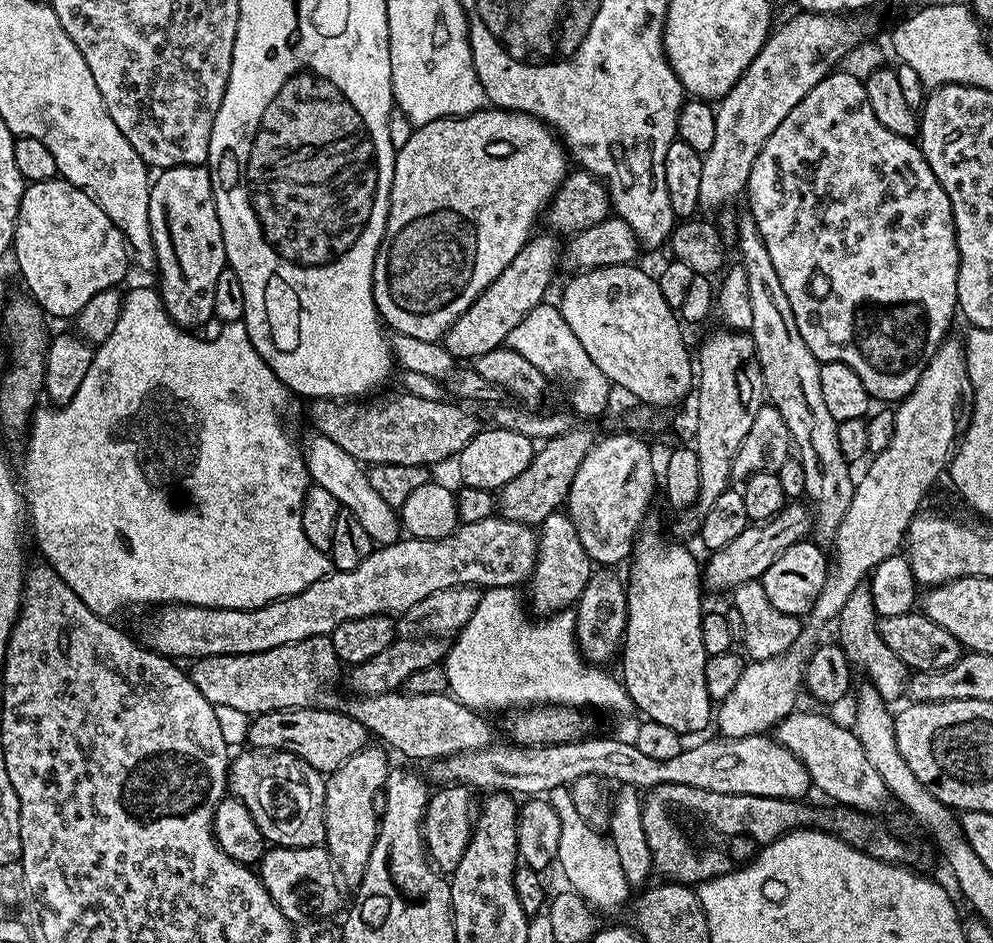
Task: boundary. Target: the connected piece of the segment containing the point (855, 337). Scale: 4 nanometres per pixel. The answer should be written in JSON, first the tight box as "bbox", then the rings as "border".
{"bbox":[747,70,960,402],"border":[[[833,70],[825,80],[818,82],[818,86],[814,86],[814,90],[810,90],[810,94],[806,94],[806,98],[802,98],[802,102],[798,102],[798,106],[794,106],[794,110],[790,110],[790,114],[786,114],[786,118],[782,118],[782,126],[770,134],[766,146],[762,146],[758,158],[754,158],[747,196],[747,211],[758,226],[762,242],[766,242],[770,262],[774,262],[774,270],[778,270],[778,282],[782,282],[782,290],[786,290],[786,298],[790,298],[794,322],[798,322],[798,331],[806,341],[806,346],[810,346],[810,354],[825,364],[842,362],[850,366],[850,370],[862,378],[862,386],[866,386],[869,397],[876,399],[877,396],[884,400],[880,402],[899,402],[909,396],[918,378],[922,378],[922,370],[926,370],[930,358],[934,358],[949,335],[952,315],[957,315],[956,291],[960,265],[950,198],[946,198],[946,190],[942,190],[938,178],[934,178],[934,170],[930,170],[926,158],[920,152],[919,143],[907,136],[894,134],[894,130],[886,130],[886,126],[874,118],[874,110],[870,110],[870,98],[866,98],[864,81],[844,71]]]}

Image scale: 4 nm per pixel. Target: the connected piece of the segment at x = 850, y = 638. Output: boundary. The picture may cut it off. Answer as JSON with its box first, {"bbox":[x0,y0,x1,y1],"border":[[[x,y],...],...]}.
{"bbox":[838,582,910,702],"border":[[[862,582],[856,587],[854,594],[846,598],[846,606],[842,606],[840,611],[838,643],[840,649],[848,655],[849,662],[868,675],[867,683],[876,688],[883,700],[893,702],[892,700],[898,699],[900,695],[902,697],[905,695],[910,669],[901,662],[898,654],[894,654],[894,650],[890,650],[890,646],[886,646],[886,642],[882,642],[882,636],[878,634],[876,625],[877,619],[871,583]]]}

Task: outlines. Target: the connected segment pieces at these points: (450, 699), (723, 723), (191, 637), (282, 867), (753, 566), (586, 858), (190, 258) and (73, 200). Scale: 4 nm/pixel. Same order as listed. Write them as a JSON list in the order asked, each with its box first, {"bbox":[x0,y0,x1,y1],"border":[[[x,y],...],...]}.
[{"bbox":[347,690,494,760],"border":[[[397,690],[353,701],[352,705],[347,705],[348,715],[362,722],[362,726],[366,726],[375,739],[377,736],[385,740],[380,742],[393,753],[401,752],[412,760],[442,760],[446,756],[457,756],[460,752],[482,750],[494,740],[491,726],[480,717],[483,715],[475,708],[467,708],[451,694],[410,694]]]},{"bbox":[714,630,818,738],"border":[[[804,630],[794,642],[792,649],[785,652],[783,656],[775,656],[770,660],[752,660],[745,663],[742,674],[738,678],[738,686],[734,686],[734,690],[730,690],[730,694],[726,694],[726,698],[719,701],[718,707],[715,709],[714,724],[720,727],[719,735],[724,738],[742,738],[743,736],[764,734],[775,729],[777,724],[792,715],[797,707],[796,691],[799,689],[801,691],[802,688],[806,657],[811,654],[817,643],[818,637],[814,633]]]},{"bbox":[146,514,538,662],"border":[[[493,514],[482,518],[482,522],[461,523],[456,531],[441,540],[401,538],[394,544],[373,547],[370,558],[355,570],[333,571],[298,594],[257,608],[165,604],[157,607],[148,620],[146,644],[166,658],[187,662],[207,656],[258,654],[302,642],[311,636],[329,635],[342,626],[342,622],[367,616],[403,614],[438,590],[469,586],[480,590],[516,588],[531,577],[537,547],[538,532],[533,525],[510,522]]]},{"bbox":[258,847,341,922],"border":[[[269,847],[258,865],[258,875],[275,905],[290,922],[312,920],[316,917],[328,918],[340,906],[341,885],[327,847]]]},{"bbox":[703,503,812,593],"border":[[[785,503],[784,509],[774,518],[749,523],[748,528],[742,530],[742,534],[738,534],[738,538],[734,538],[734,542],[715,549],[709,555],[712,557],[708,561],[706,559],[703,561],[703,583],[707,587],[709,584],[716,592],[726,591],[725,593],[727,593],[729,590],[741,588],[744,584],[759,581],[760,577],[764,576],[766,570],[770,568],[770,562],[774,562],[774,558],[778,558],[778,554],[782,554],[782,550],[801,543],[807,537],[804,535],[807,532],[809,535],[812,531],[812,514],[807,503]]]},{"bbox":[546,787,632,911],"border":[[[556,787],[546,794],[560,820],[557,865],[560,866],[573,891],[595,911],[610,910],[622,905],[632,894],[632,887],[624,876],[616,848],[601,831],[593,829],[578,813],[567,787]]]},{"bbox":[150,164,226,330],"border":[[[187,164],[186,166],[178,166],[177,168],[166,168],[159,173],[160,176],[151,181],[150,184],[150,238],[154,246],[154,254],[156,255],[155,271],[160,272],[160,284],[158,283],[158,291],[160,294],[160,303],[168,312],[168,317],[176,323],[176,325],[185,330],[200,330],[204,323],[210,320],[214,310],[214,285],[218,283],[218,274],[222,274],[222,270],[226,266],[224,259],[224,239],[222,238],[222,226],[218,222],[218,214],[216,213],[216,203],[214,202],[214,194],[212,193],[212,183],[210,182],[210,174],[207,167]]]},{"bbox":[11,178,130,317],"border":[[[57,178],[31,182],[25,187],[16,219],[16,235],[12,238],[11,251],[16,252],[16,264],[20,267],[20,276],[24,279],[27,295],[35,300],[49,317],[75,317],[76,313],[98,294],[107,288],[115,288],[130,268],[130,249],[124,236],[114,226],[114,222],[98,206],[91,192],[84,192],[69,180]]]}]

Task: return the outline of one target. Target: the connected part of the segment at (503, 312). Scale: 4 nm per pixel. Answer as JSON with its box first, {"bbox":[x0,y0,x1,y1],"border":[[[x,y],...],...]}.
{"bbox":[442,235,562,362],"border":[[[533,235],[514,262],[510,262],[510,266],[506,266],[506,270],[502,270],[502,274],[498,274],[498,278],[490,282],[481,296],[456,319],[454,326],[450,326],[442,343],[457,361],[472,362],[476,357],[501,347],[507,341],[510,330],[514,330],[514,326],[518,326],[530,310],[545,303],[547,296],[544,295],[556,276],[556,267],[559,269],[562,264],[561,241],[556,241],[559,239],[555,235],[547,235]]]}

